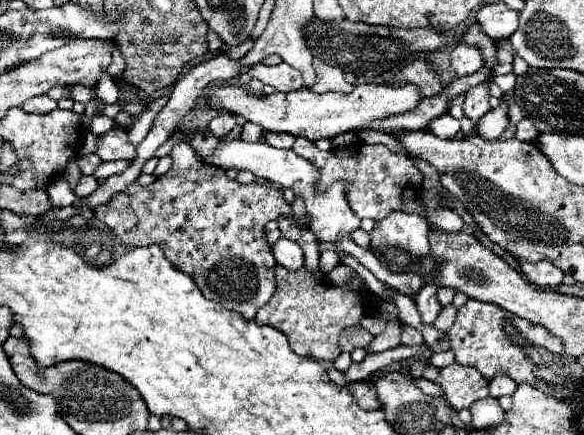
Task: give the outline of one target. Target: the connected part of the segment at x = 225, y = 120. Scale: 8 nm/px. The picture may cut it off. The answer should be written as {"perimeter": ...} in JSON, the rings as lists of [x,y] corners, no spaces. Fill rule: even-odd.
{"perimeter":[[[220,114],[216,116],[214,120],[210,120],[210,132],[216,136],[216,138],[222,138],[226,136],[232,128],[236,126],[236,120],[234,120],[234,114]]]}

